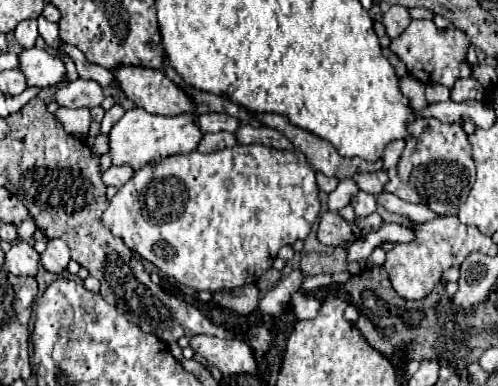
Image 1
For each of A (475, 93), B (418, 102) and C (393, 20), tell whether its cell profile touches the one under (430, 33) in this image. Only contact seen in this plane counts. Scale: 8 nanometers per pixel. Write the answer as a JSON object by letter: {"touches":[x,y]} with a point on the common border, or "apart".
{"A":{"touches":[457,79]},"B":{"touches":[416,79]},"C":{"touches":[403,31]}}

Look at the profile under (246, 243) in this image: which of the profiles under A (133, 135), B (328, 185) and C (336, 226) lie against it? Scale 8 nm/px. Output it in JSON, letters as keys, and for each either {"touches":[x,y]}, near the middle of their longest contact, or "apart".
{"A":{"touches":[165,157]},"B":{"touches":[316,183]},"C":{"touches":[318,219]}}

